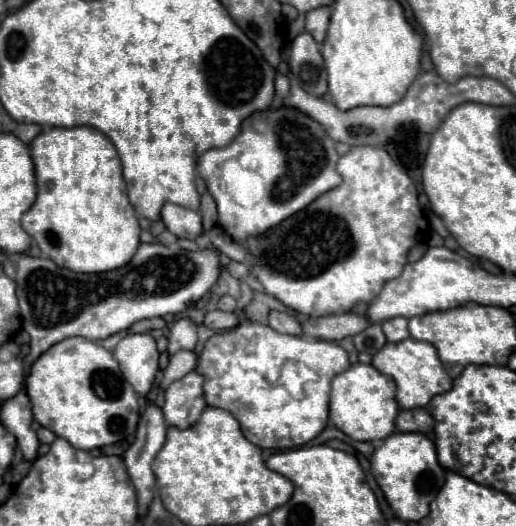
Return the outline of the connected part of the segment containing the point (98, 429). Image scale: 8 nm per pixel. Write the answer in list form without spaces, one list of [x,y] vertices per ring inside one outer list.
[[[66,338],[46,350],[30,368],[26,392],[34,418],[80,450],[102,448],[136,432],[138,394],[122,378],[116,358],[86,338]]]

